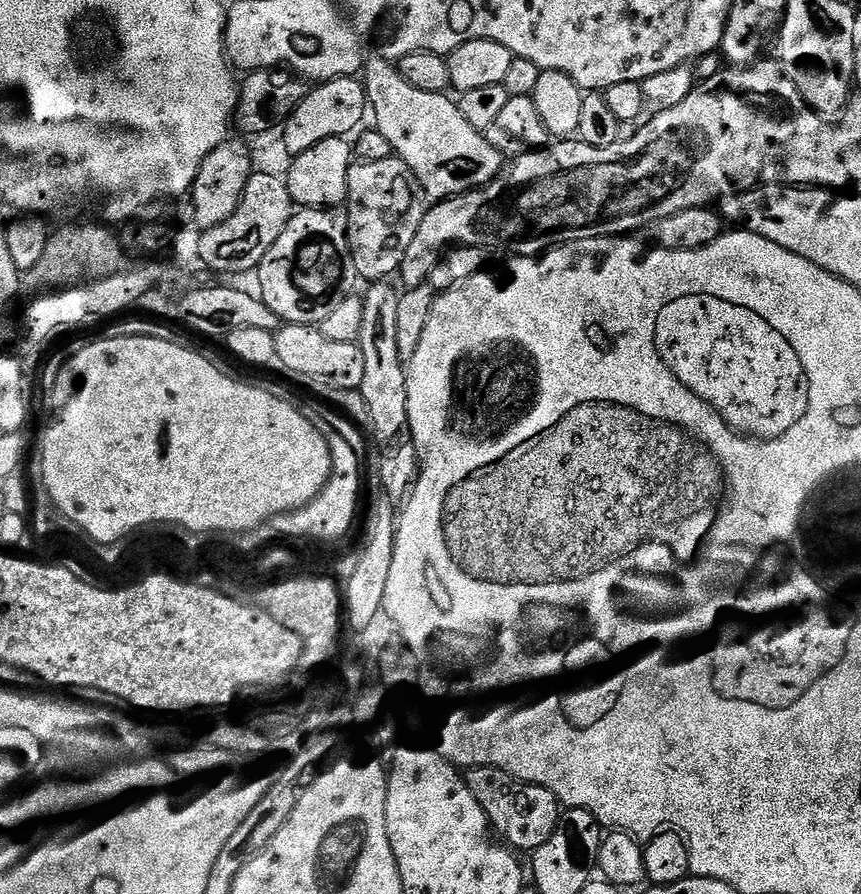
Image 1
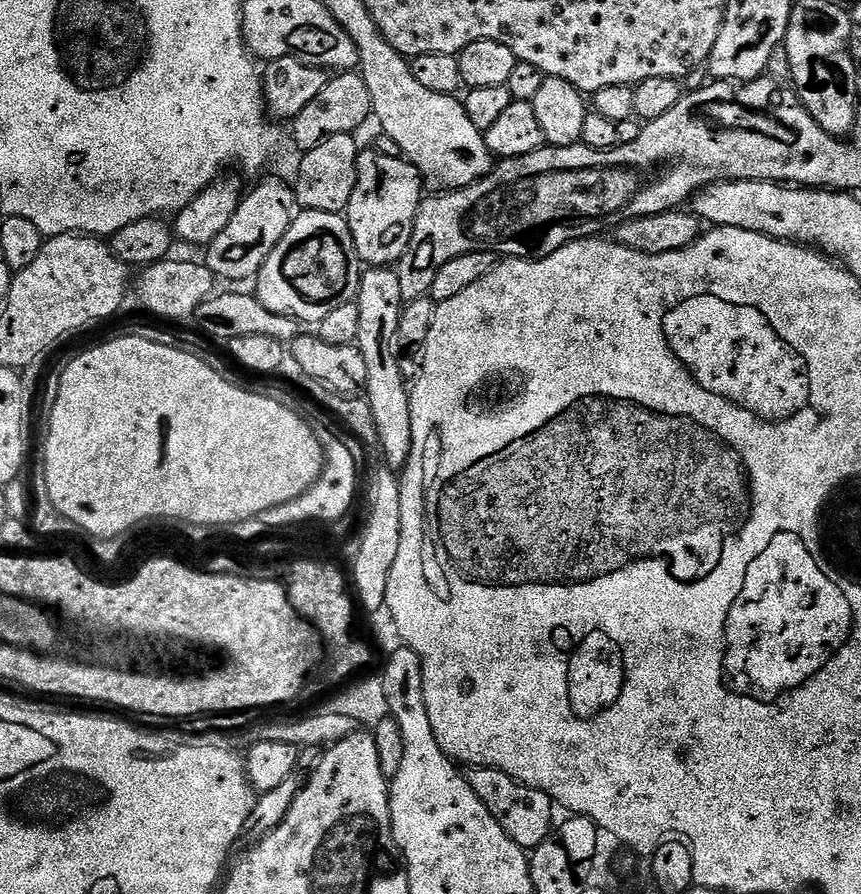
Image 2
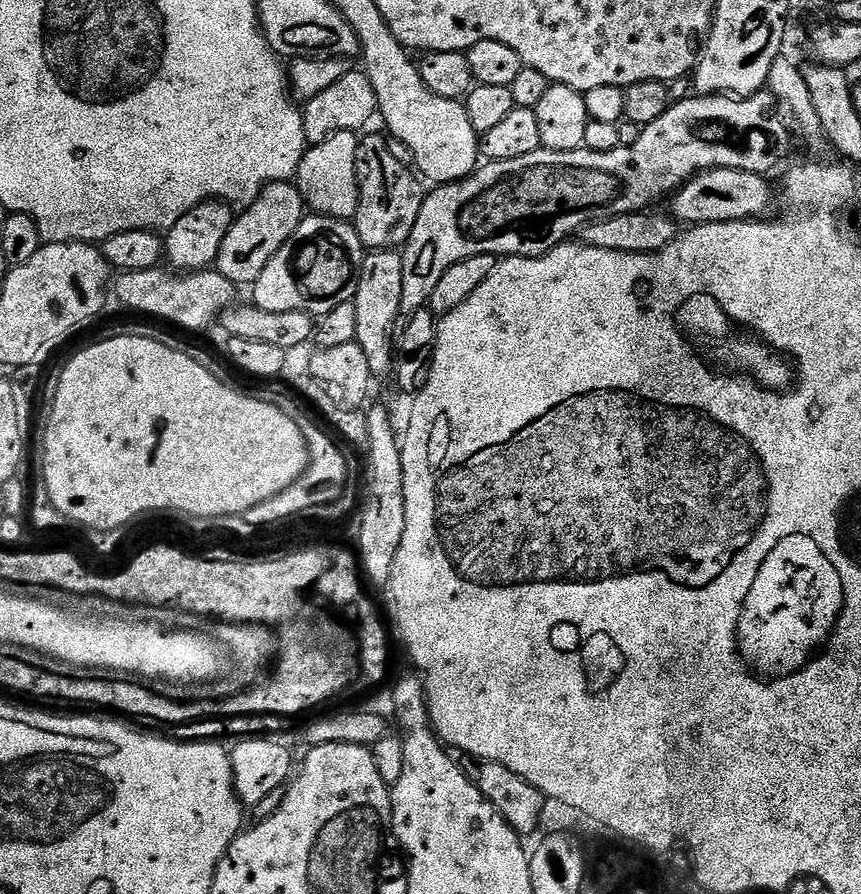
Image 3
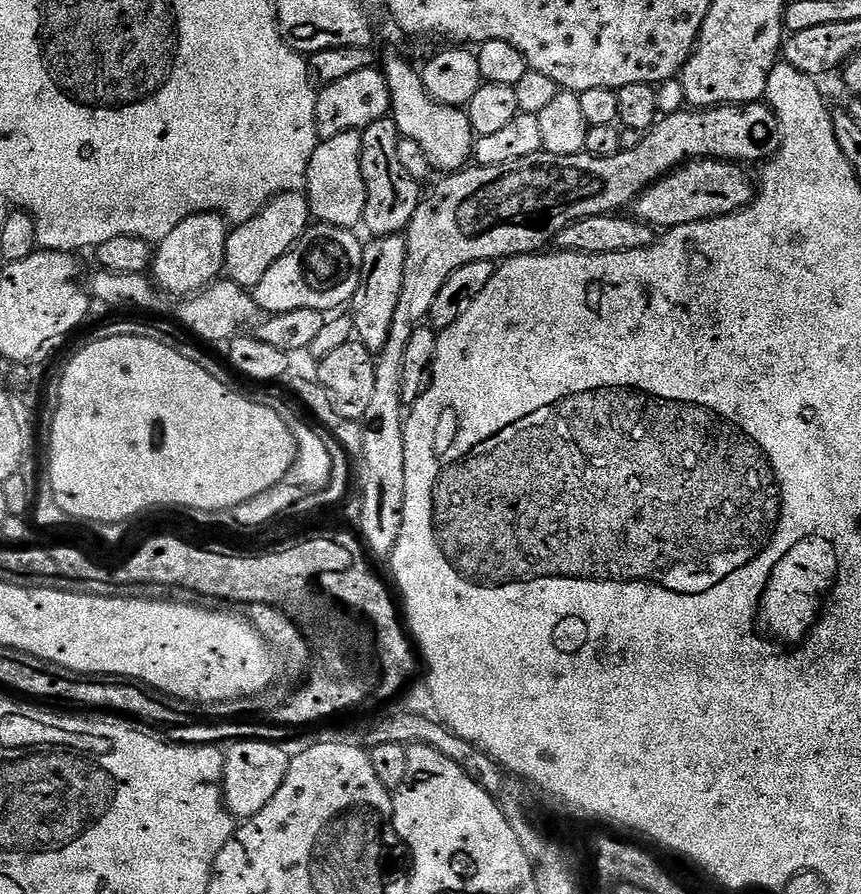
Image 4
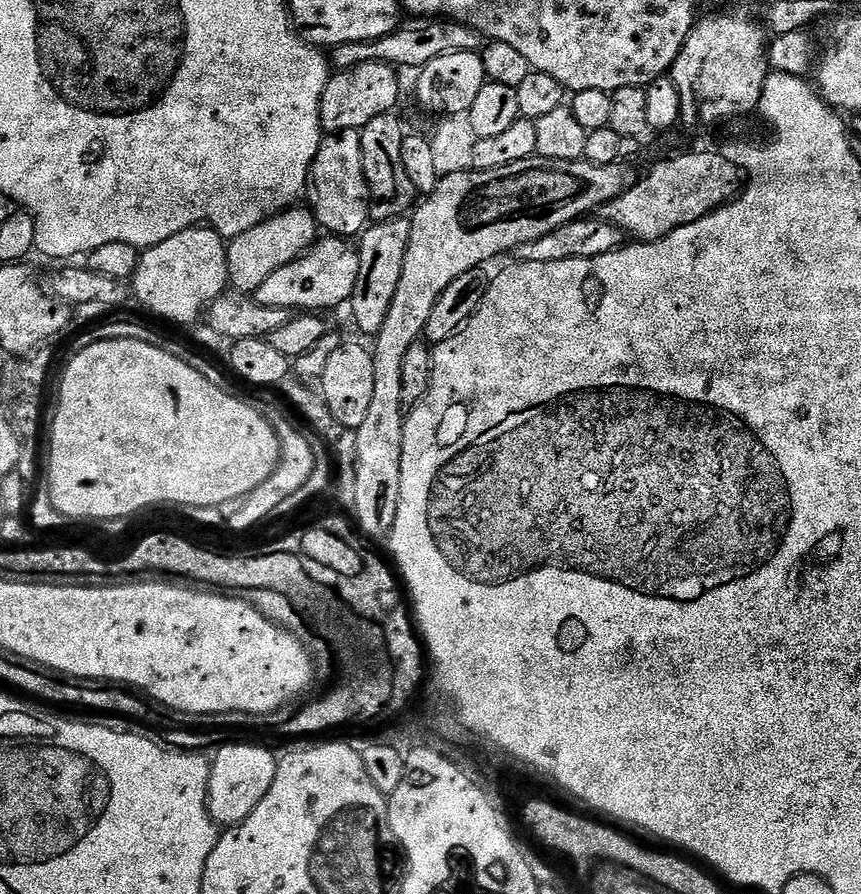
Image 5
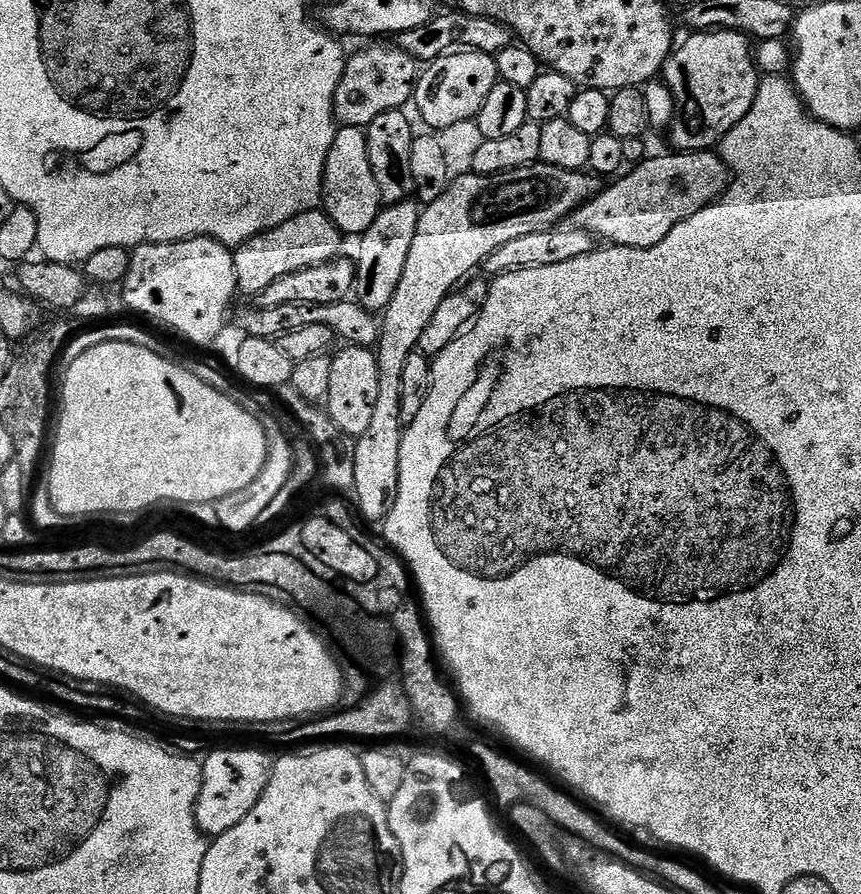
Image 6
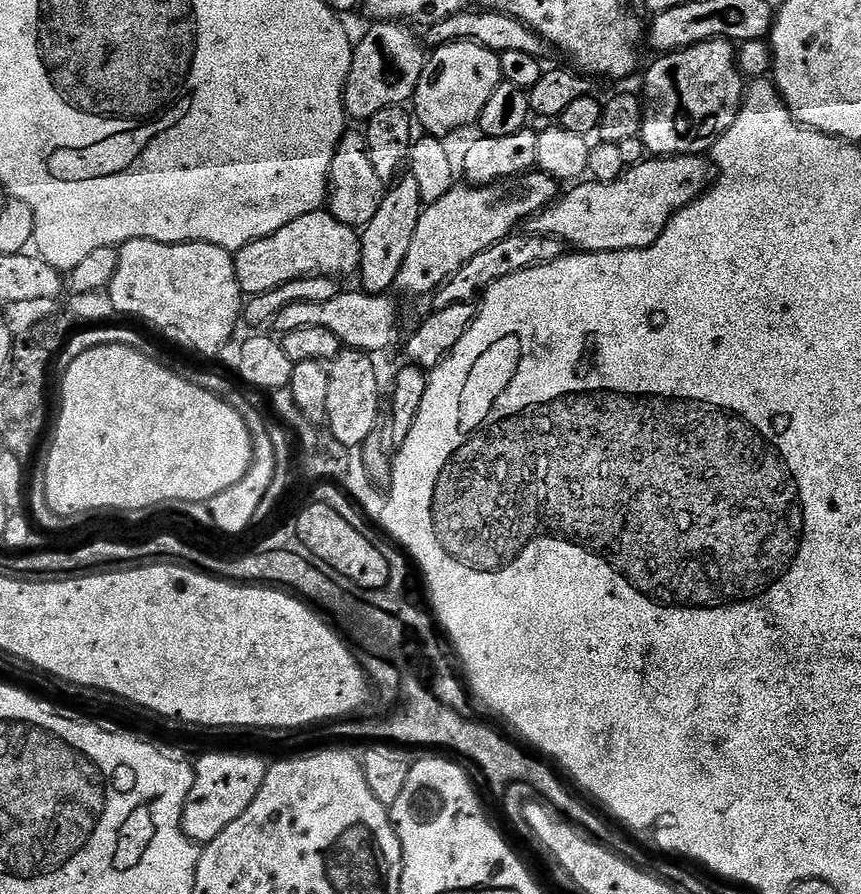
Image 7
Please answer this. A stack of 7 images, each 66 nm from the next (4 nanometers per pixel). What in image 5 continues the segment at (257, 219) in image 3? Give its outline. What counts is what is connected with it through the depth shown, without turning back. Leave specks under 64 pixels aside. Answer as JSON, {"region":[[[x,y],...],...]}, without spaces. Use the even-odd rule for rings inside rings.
{"region":[[[297,206],[270,216],[267,220],[246,230],[246,234],[231,237],[228,250],[228,283],[235,291],[254,294],[282,266],[304,255],[318,239],[315,216],[307,207]],[[317,232],[317,233],[316,233]]]}

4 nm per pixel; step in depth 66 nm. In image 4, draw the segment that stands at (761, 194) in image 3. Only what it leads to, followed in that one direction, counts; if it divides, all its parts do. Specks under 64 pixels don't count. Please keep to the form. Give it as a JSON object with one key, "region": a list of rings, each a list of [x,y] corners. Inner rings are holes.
{"region":[[[689,160],[687,164],[671,171],[667,176],[655,180],[642,195],[634,201],[634,215],[636,219],[652,225],[657,230],[677,228],[683,224],[693,224],[699,220],[713,220],[715,216],[728,216],[732,212],[748,207],[754,195],[754,180],[743,172],[739,163],[730,160]]]}

